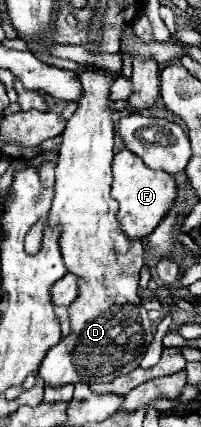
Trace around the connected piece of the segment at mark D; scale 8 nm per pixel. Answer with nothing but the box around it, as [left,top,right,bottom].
[39,66,153,386]

